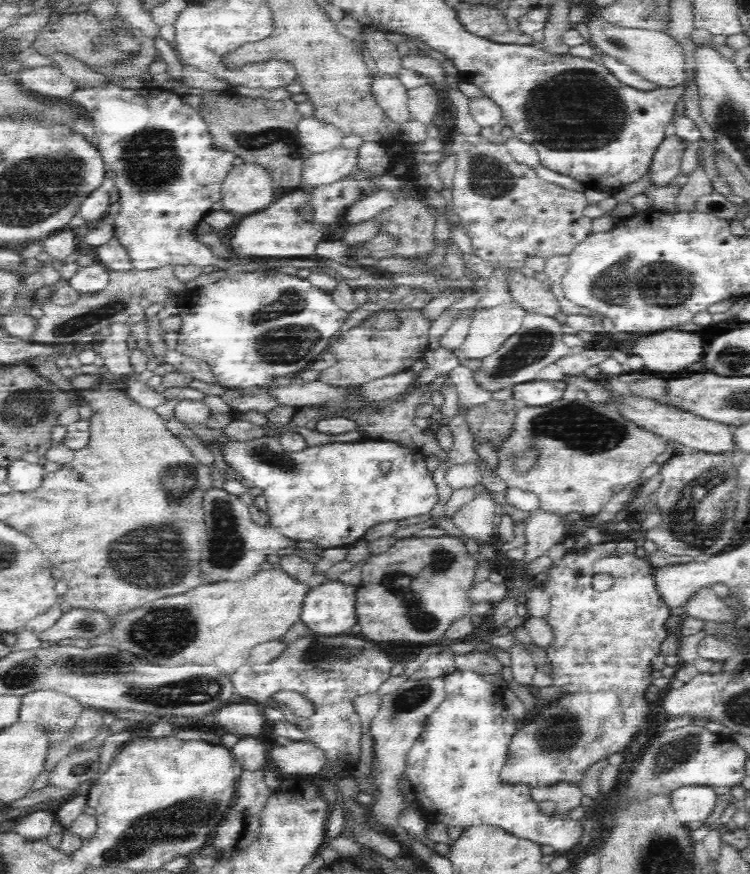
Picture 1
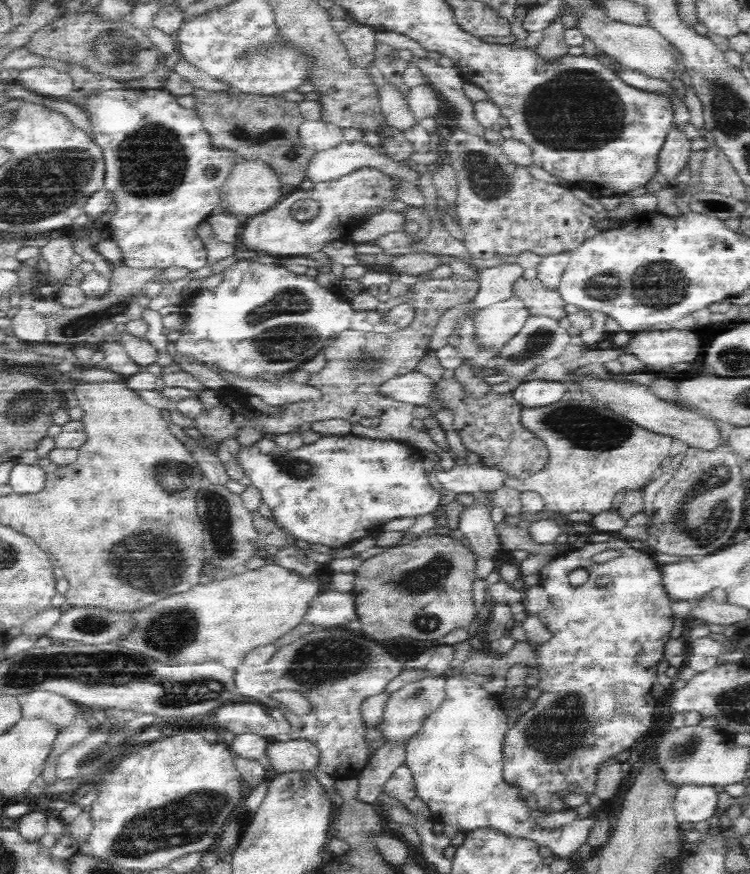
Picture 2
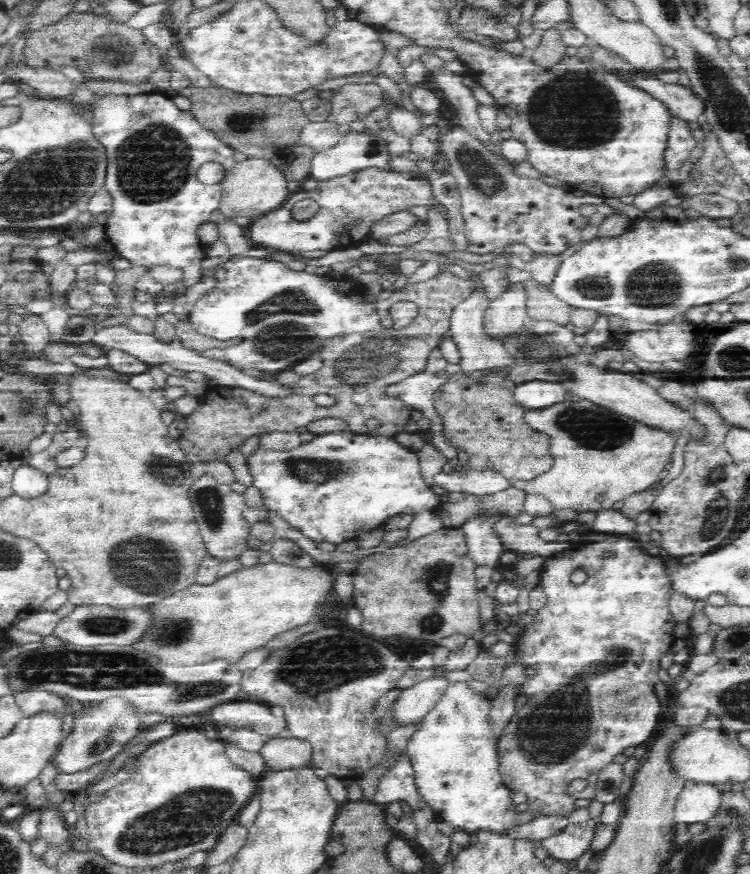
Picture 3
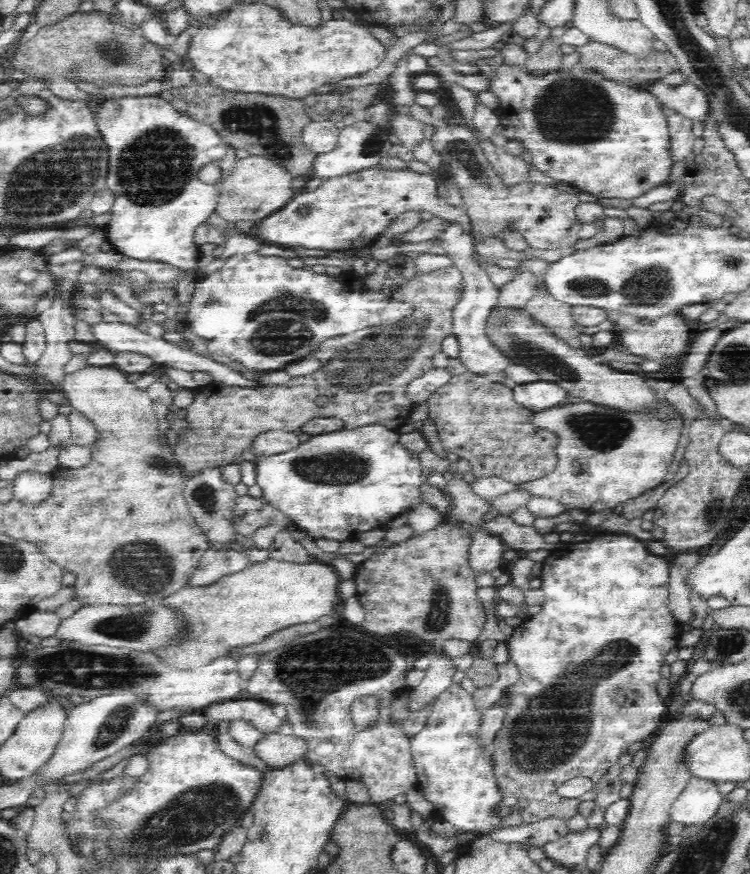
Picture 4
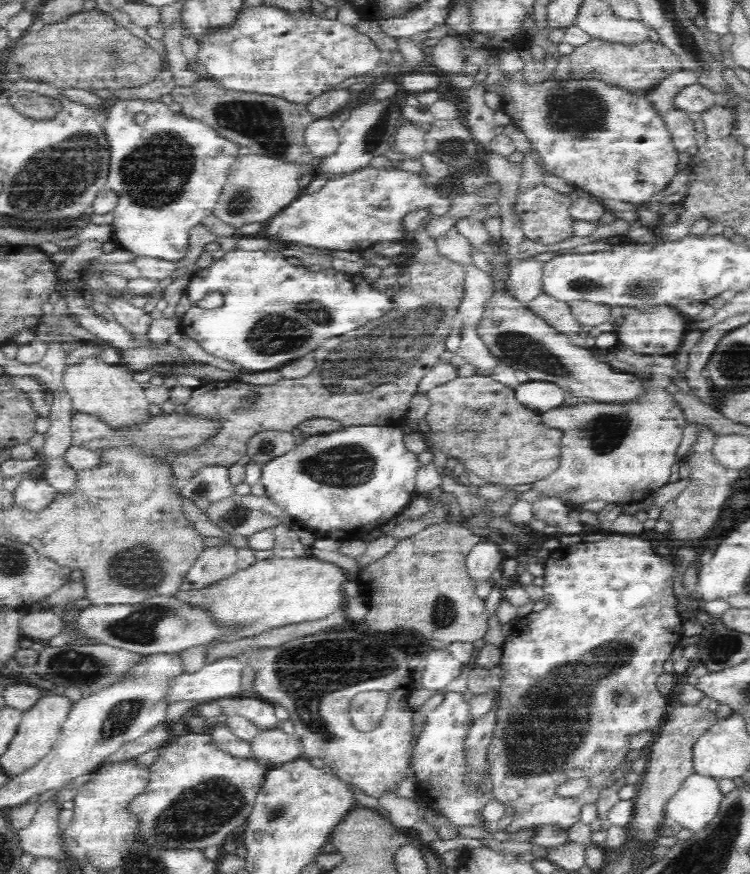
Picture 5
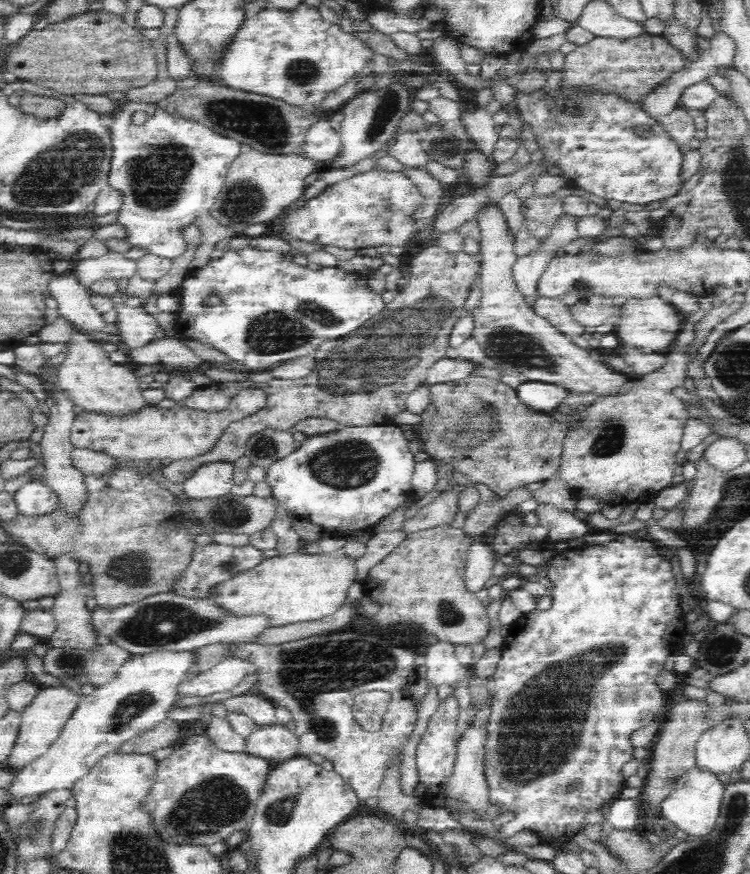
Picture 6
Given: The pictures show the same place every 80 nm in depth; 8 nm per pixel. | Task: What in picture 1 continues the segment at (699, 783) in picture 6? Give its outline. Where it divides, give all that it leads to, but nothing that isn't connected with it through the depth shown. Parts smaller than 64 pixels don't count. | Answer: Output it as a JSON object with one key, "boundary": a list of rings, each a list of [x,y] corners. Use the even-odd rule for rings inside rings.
{"boundary":[[[684,786],[671,792],[670,801],[679,823],[687,825],[708,818],[716,804],[717,795],[708,786]]]}

